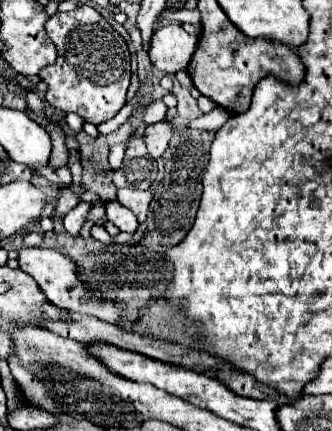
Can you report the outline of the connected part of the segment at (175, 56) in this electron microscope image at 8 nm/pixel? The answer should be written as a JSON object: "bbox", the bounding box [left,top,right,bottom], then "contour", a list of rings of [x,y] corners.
{"bbox":[148,24,198,74],"contour":[[[166,24],[154,32],[148,54],[158,70],[176,74],[188,66],[196,46],[198,36],[188,34],[180,24]]]}

